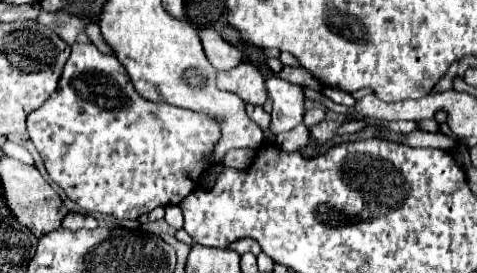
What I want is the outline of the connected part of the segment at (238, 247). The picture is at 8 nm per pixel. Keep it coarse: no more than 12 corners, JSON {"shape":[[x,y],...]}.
{"shape":[[239,239],[229,245],[229,249],[239,255],[251,251],[261,253],[261,247],[255,239]]}

